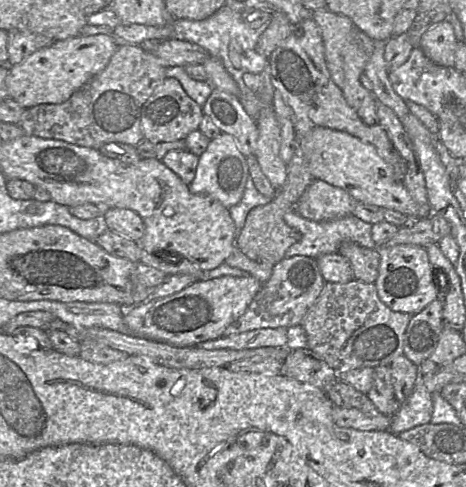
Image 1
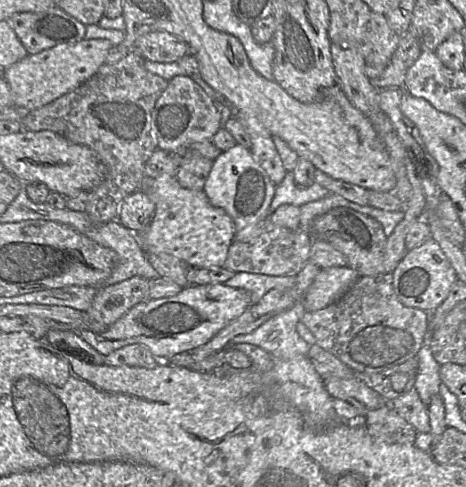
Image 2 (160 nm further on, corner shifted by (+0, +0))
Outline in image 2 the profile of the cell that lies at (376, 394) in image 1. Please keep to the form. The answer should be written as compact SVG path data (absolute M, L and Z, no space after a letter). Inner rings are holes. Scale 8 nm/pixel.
M415 387L390 401L390 404L418 433L430 432L431 425L428 408L422 402Z

